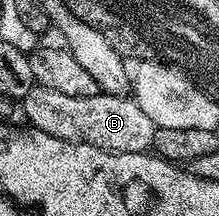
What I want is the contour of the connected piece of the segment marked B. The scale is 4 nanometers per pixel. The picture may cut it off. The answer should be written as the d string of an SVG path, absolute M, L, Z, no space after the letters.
M36 86L25 94L21 103L23 119L30 127L65 142L97 146L106 152L145 152L151 148L155 137L153 118L127 94L111 96L108 92L100 92L97 96L74 96Z

